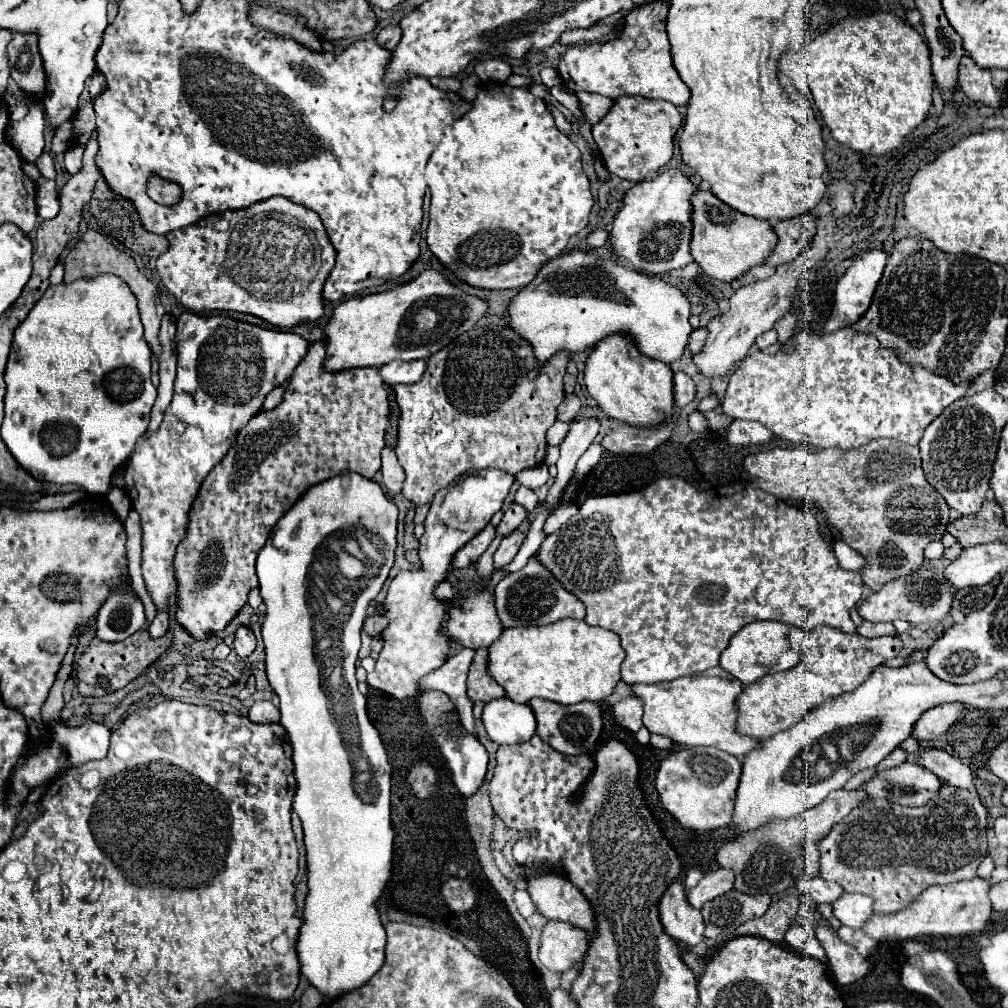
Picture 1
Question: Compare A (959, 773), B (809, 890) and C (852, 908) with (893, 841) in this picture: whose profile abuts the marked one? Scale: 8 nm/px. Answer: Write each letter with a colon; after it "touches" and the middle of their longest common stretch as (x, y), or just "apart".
A: touches (957, 787)
B: touches (833, 881)
C: touches (865, 894)

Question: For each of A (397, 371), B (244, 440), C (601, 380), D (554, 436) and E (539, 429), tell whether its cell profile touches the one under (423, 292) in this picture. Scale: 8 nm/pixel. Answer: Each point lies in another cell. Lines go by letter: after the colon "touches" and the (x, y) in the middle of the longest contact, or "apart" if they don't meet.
A: touches (402, 360)
B: touches (344, 368)
C: apart
D: apart
E: touches (453, 339)

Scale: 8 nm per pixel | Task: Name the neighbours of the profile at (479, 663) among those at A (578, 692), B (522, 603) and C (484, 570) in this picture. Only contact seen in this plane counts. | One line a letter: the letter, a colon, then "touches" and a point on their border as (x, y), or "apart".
A: touches (491, 674)
B: apart
C: apart

